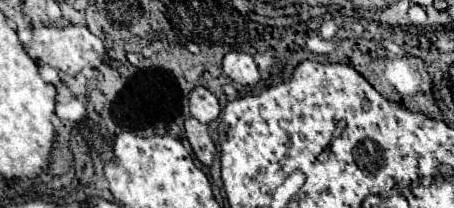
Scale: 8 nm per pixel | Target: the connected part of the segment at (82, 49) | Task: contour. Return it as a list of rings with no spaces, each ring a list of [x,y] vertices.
[[[36,26],[34,32],[34,44],[26,48],[28,56],[40,64],[54,66],[66,74],[78,74],[84,68],[98,68],[104,58],[104,44],[98,36],[94,36],[86,26],[72,26],[72,28],[48,28],[48,26]]]

